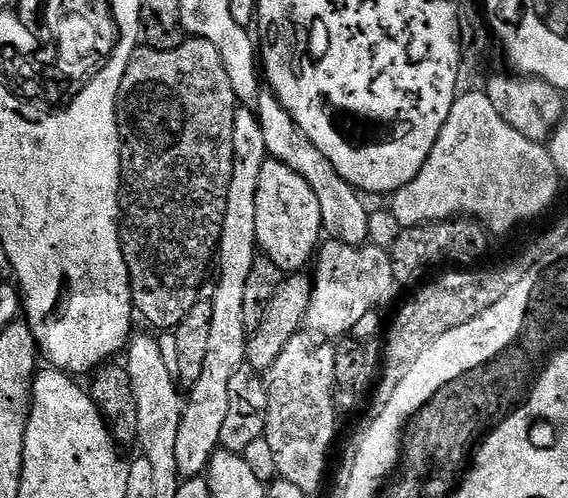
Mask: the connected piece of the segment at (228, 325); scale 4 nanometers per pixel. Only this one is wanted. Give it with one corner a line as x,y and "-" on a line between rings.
239,108
236,112
232,148
232,184
228,184
228,208
224,208
224,224
216,255
218,287
212,295
212,333
208,343
208,357
204,360
204,372
200,372
200,380
196,380
189,387
190,398
188,394
180,420
180,432
176,435
176,468
179,479
182,480
207,473
210,459
220,446
220,432
224,428
224,419
228,417
228,387
232,384
233,374
246,365
248,332
244,328
244,287
248,284
248,275
252,272
254,259
260,254
256,240
256,190
260,188
260,172
263,171
268,157
268,144
264,144
264,128
260,126
258,115
253,109

